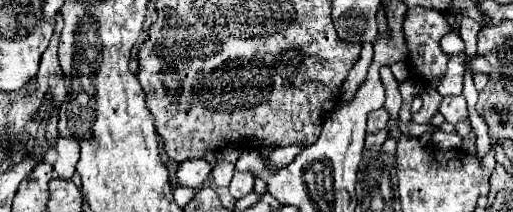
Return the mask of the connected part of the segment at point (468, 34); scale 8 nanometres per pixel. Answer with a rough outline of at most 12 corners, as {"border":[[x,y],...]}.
{"border":[[463,16],[459,34],[465,54],[478,56],[477,35],[481,26]]}

